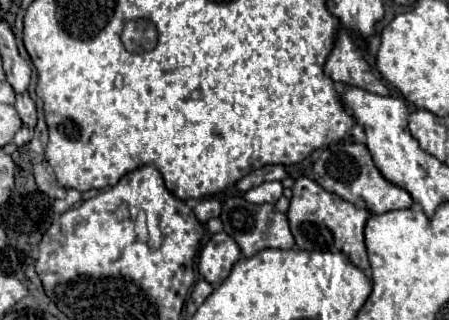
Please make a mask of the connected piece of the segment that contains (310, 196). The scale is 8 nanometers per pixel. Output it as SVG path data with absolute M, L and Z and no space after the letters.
M301 177L295 181L287 217L289 217L289 227L299 249L345 253L353 261L353 265L357 265L359 269L369 269L367 249L363 241L363 227L367 219L371 217L367 209L359 209L353 203L341 199L339 195L325 191L315 181Z

